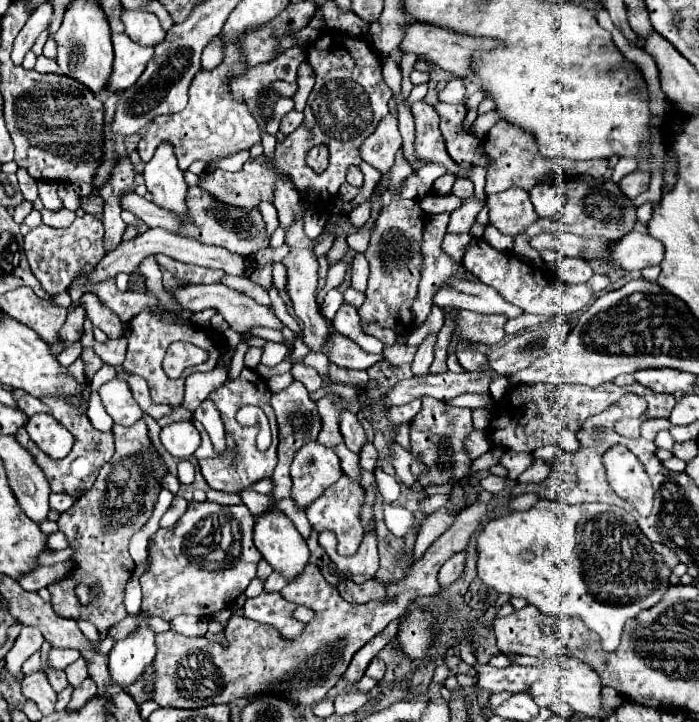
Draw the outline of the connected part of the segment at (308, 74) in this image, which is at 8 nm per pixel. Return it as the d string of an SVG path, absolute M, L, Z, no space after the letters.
M303 63L299 67L299 73L297 73L297 93L293 95L293 101L295 101L295 111L303 111L305 107L305 101L313 89L313 83L315 83L315 75L313 75L313 69Z

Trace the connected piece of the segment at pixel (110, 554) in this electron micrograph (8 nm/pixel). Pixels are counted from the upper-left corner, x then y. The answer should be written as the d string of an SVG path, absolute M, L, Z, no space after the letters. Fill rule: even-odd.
M139 419L131 427L115 425L113 435L115 455L101 467L93 487L81 499L77 499L69 511L61 513L57 521L59 531L65 533L69 547L73 549L73 571L67 577L49 585L53 611L57 615L69 615L73 619L91 621L101 631L101 637L107 635L107 629L115 621L127 615L123 607L123 591L135 567L129 555L129 539L151 517L153 507L157 503L157 495L161 491L151 463L153 459L161 461L161 455L149 439L147 423ZM85 567L91 571L87 571ZM79 583L87 585L89 589L99 589L99 593L91 595L91 601L87 605L81 605L75 595L75 587Z

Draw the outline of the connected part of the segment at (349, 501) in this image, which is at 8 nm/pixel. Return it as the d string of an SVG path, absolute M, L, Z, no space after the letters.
M343 475L337 483L333 483L329 489L325 489L315 499L315 503L311 503L307 507L307 519L319 533L323 529L333 529L337 533L337 553L343 555L343 557L351 557L351 555L357 553L359 541L361 541L363 533L365 533L363 523L361 523L361 509L363 509L363 505L365 505L365 491L363 491L363 487L355 479Z

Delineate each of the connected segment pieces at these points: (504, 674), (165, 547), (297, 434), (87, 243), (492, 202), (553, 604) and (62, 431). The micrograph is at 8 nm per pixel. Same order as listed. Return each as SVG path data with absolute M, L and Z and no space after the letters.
M475 665L479 673L477 687L489 691L491 695L509 691L519 693L527 691L537 681L537 669L535 667L523 667L523 665L509 665L509 667L491 667L491 665Z
M211 501L191 503L187 513L173 525L173 529L159 529L149 543L149 565L141 575L143 587L143 611L147 615L157 615L165 621L187 613L197 617L209 617L219 609L231 607L235 597L247 589L257 573L257 563L261 553L253 543L255 517L245 505L219 505Z
M293 381L287 389L275 393L271 397L271 405L275 409L275 415L277 415L277 423L279 423L279 447L277 447L277 453L279 453L279 463L275 467L275 473L273 473L273 481L275 481L275 491L273 491L273 497L275 499L283 499L283 497L289 497L291 495L291 477L289 477L289 465L293 461L293 455L299 451L299 447L307 441L315 441L317 439L317 433L321 429L321 421L319 421L319 413L317 413L317 407L315 403L309 399L309 393L305 389L305 385L301 381Z
M85 213L83 217L77 217L69 227L55 229L49 225L39 225L31 229L25 235L25 255L29 259L33 275L39 279L41 287L47 293L61 293L69 287L73 277L77 273L87 273L91 267L95 267L103 257L103 223L91 215Z
M519 187L487 195L489 223L505 235L519 235L527 225L537 221L537 213L529 201L529 193Z
M541 499L527 511L511 511L483 527L477 537L477 575L497 593L523 597L545 615L583 619L589 629L601 635L603 649L613 651L619 647L623 623L661 599L671 571L663 565L661 555L655 553L651 541L643 537L629 511L607 503L567 505Z
M51 413L31 415L27 421L27 433L31 441L35 441L37 447L53 459L67 457L73 447L71 433Z

